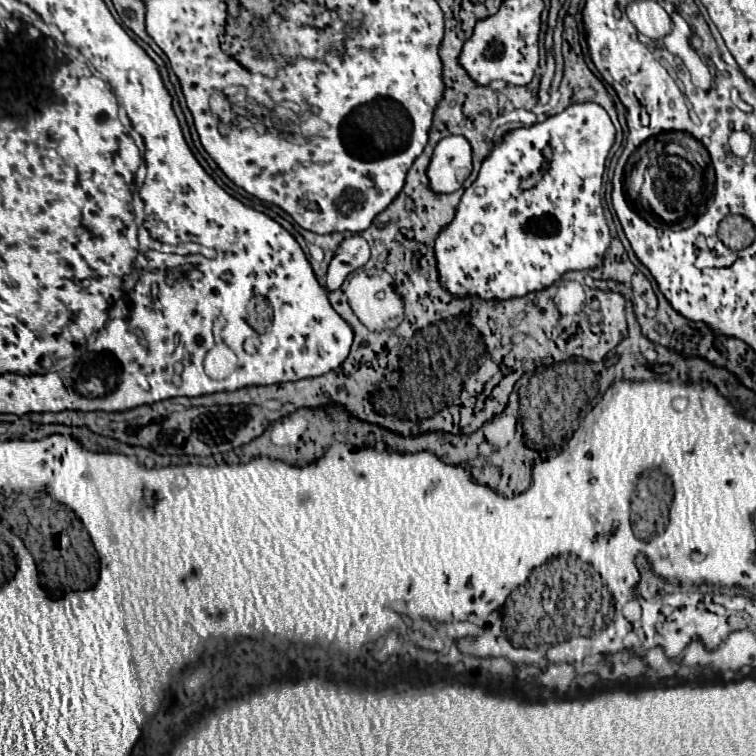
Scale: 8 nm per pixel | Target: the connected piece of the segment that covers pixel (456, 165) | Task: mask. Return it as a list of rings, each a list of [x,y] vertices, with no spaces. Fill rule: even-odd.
[[[447,136],[443,138],[433,152],[431,166],[427,168],[427,176],[431,188],[441,192],[455,192],[463,186],[473,170],[473,150],[465,136]]]

